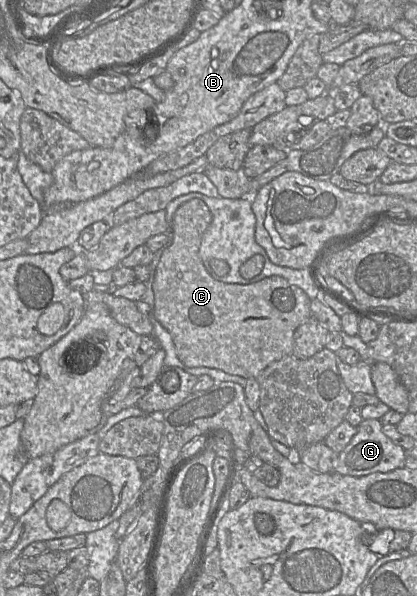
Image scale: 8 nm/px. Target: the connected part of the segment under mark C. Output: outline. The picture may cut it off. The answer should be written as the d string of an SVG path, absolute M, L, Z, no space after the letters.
M190 199L178 207L166 232L168 241L154 253L149 264L143 301L149 305L150 321L157 321L164 335L168 331L177 357L187 367L215 368L245 379L256 378L271 363L292 355L295 330L312 316L311 299L281 276L270 276L247 285L214 279L199 256L201 239L211 220L212 214L201 199Z

